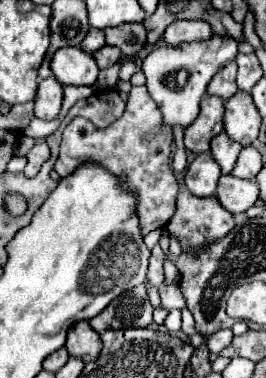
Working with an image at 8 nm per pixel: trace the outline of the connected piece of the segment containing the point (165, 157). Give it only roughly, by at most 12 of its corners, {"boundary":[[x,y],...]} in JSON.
{"boundary":[[146,86],[108,130],[74,118],[56,172],[102,164],[136,194],[140,232],[176,208],[172,132]]}

